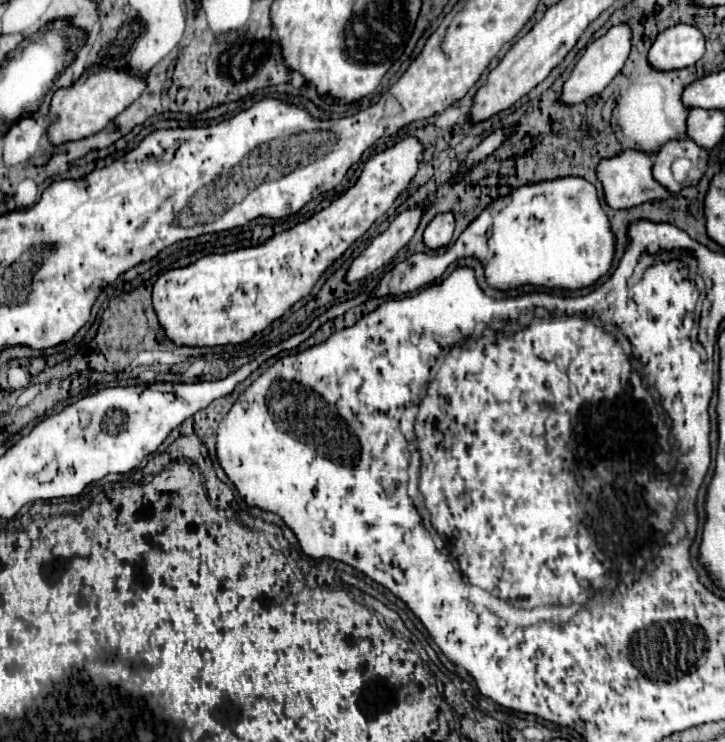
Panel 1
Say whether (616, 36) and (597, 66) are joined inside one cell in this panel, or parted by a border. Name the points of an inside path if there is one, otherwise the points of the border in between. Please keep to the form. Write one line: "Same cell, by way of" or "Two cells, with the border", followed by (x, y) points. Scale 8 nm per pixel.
Same cell, by way of (614, 56)

